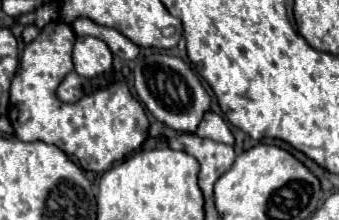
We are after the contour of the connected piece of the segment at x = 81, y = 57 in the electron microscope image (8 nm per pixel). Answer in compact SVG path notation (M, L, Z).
M78 36L72 58L74 70L84 78L94 78L112 68L112 52L100 38Z

